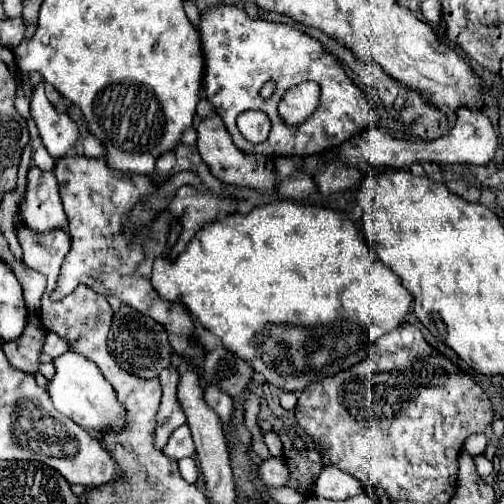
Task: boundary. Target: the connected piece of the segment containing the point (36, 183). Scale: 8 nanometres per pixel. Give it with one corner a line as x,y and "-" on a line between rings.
31,167
27,173
27,187
17,211
19,223
37,231
49,233
53,229
63,229
69,225
61,199
59,187
53,173
41,171
39,167

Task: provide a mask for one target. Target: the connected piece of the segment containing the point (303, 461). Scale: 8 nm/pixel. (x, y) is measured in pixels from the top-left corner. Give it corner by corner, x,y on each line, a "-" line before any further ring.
297,451
293,459
285,459
287,465
289,465
289,471
291,471
291,481
289,485
295,487
297,491
301,493
311,493
313,489
313,483
319,475
319,471
323,469
323,463
321,463
321,455
317,451

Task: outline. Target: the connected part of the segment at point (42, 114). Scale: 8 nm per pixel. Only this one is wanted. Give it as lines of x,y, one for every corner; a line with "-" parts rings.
39,83
33,89
31,117
35,119
35,123
39,127
41,141
43,141
43,145
51,157
61,159
73,149
73,145
79,137
79,129
67,113
57,113
53,109
49,99
45,97
43,83

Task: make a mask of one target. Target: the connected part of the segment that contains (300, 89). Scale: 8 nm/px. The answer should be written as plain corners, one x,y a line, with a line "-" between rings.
307,81
291,87
279,103
281,121
287,127
299,127
301,123
305,123
319,107
319,95
321,95
321,89
315,81

